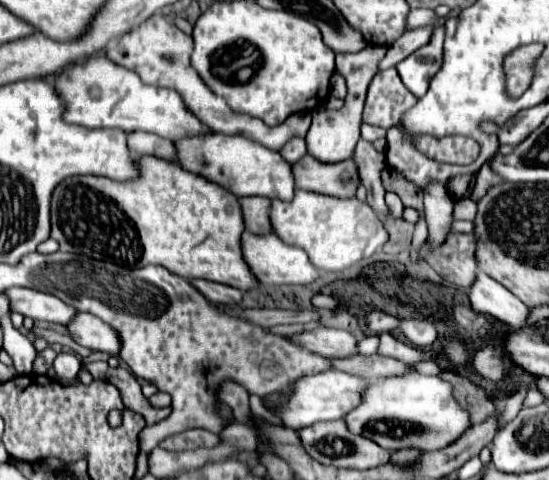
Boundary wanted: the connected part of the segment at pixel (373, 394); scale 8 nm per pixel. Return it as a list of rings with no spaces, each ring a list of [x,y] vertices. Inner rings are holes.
[[[420,373],[370,383],[362,403],[358,403],[354,411],[348,411],[342,421],[350,431],[356,431],[356,435],[366,435],[388,451],[406,447],[416,447],[420,451],[444,449],[470,427],[470,415],[454,401],[452,387],[438,377]]]

